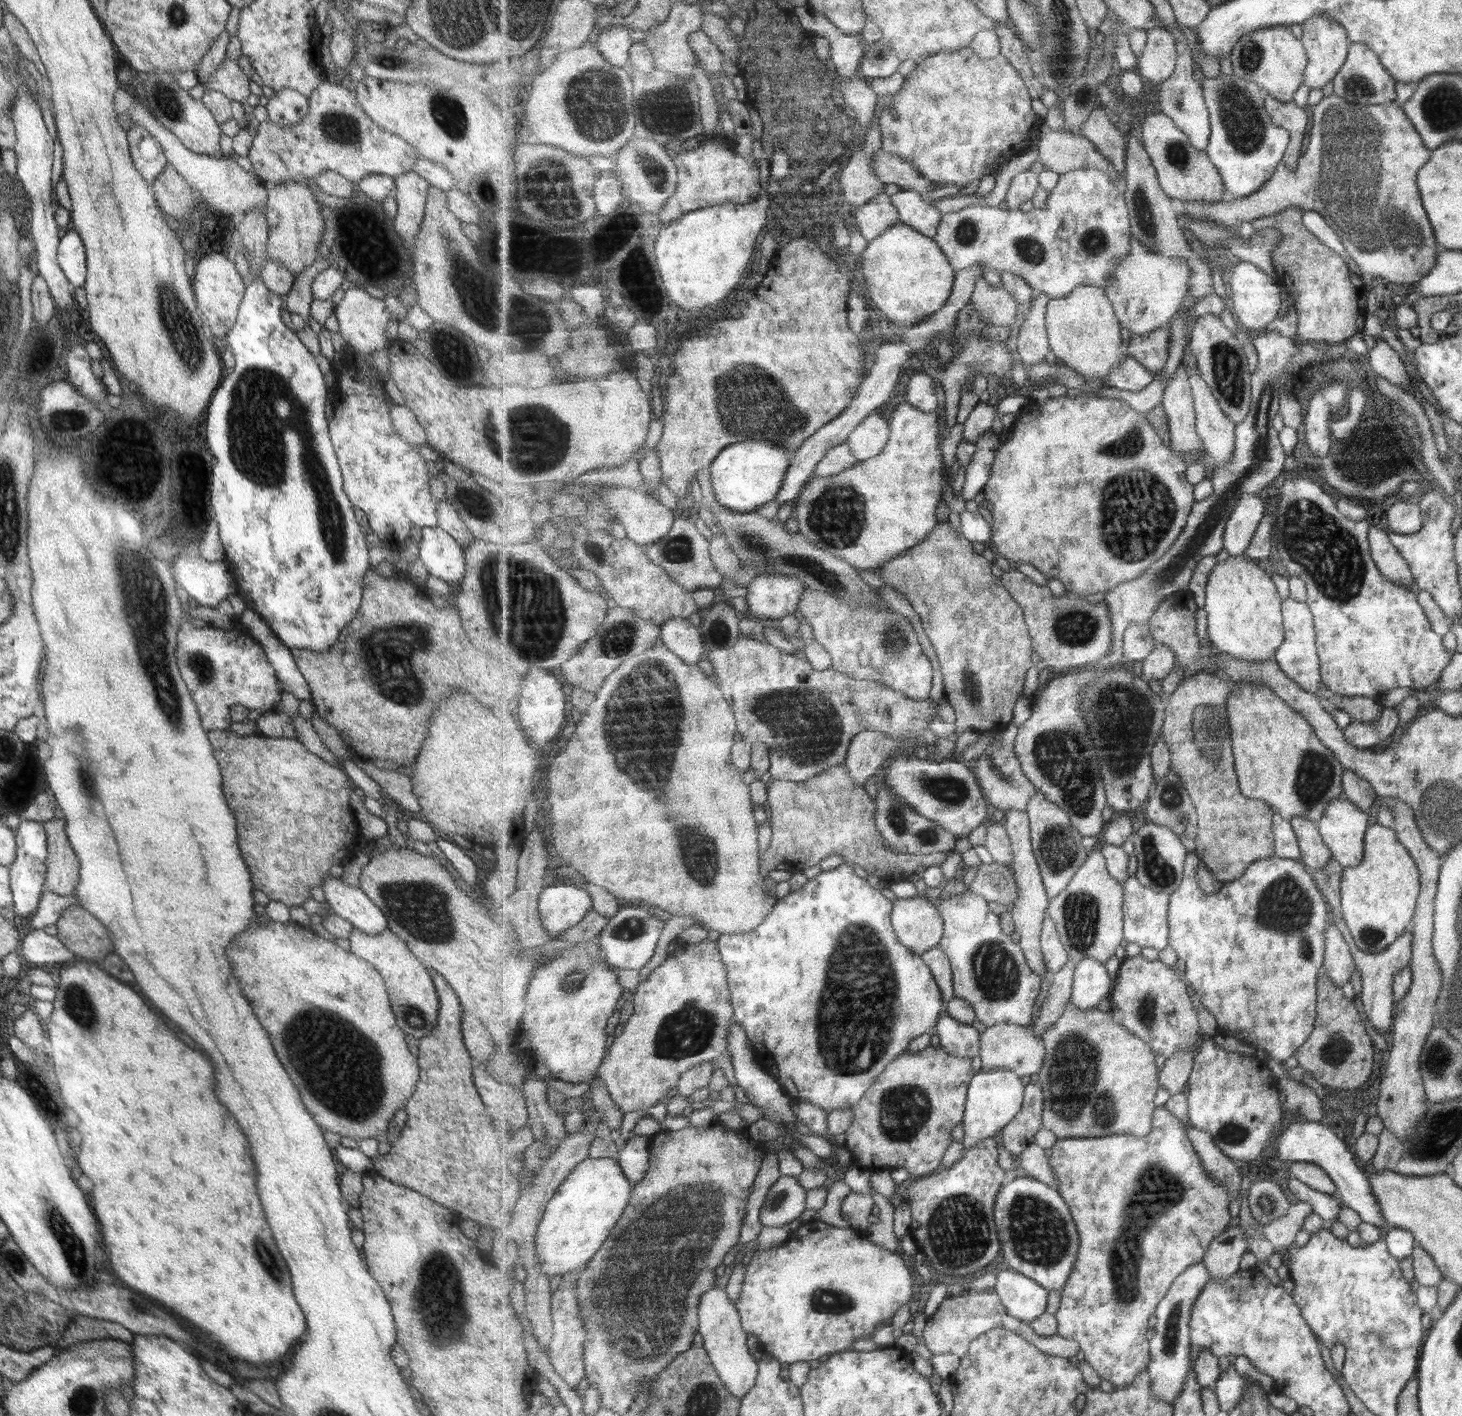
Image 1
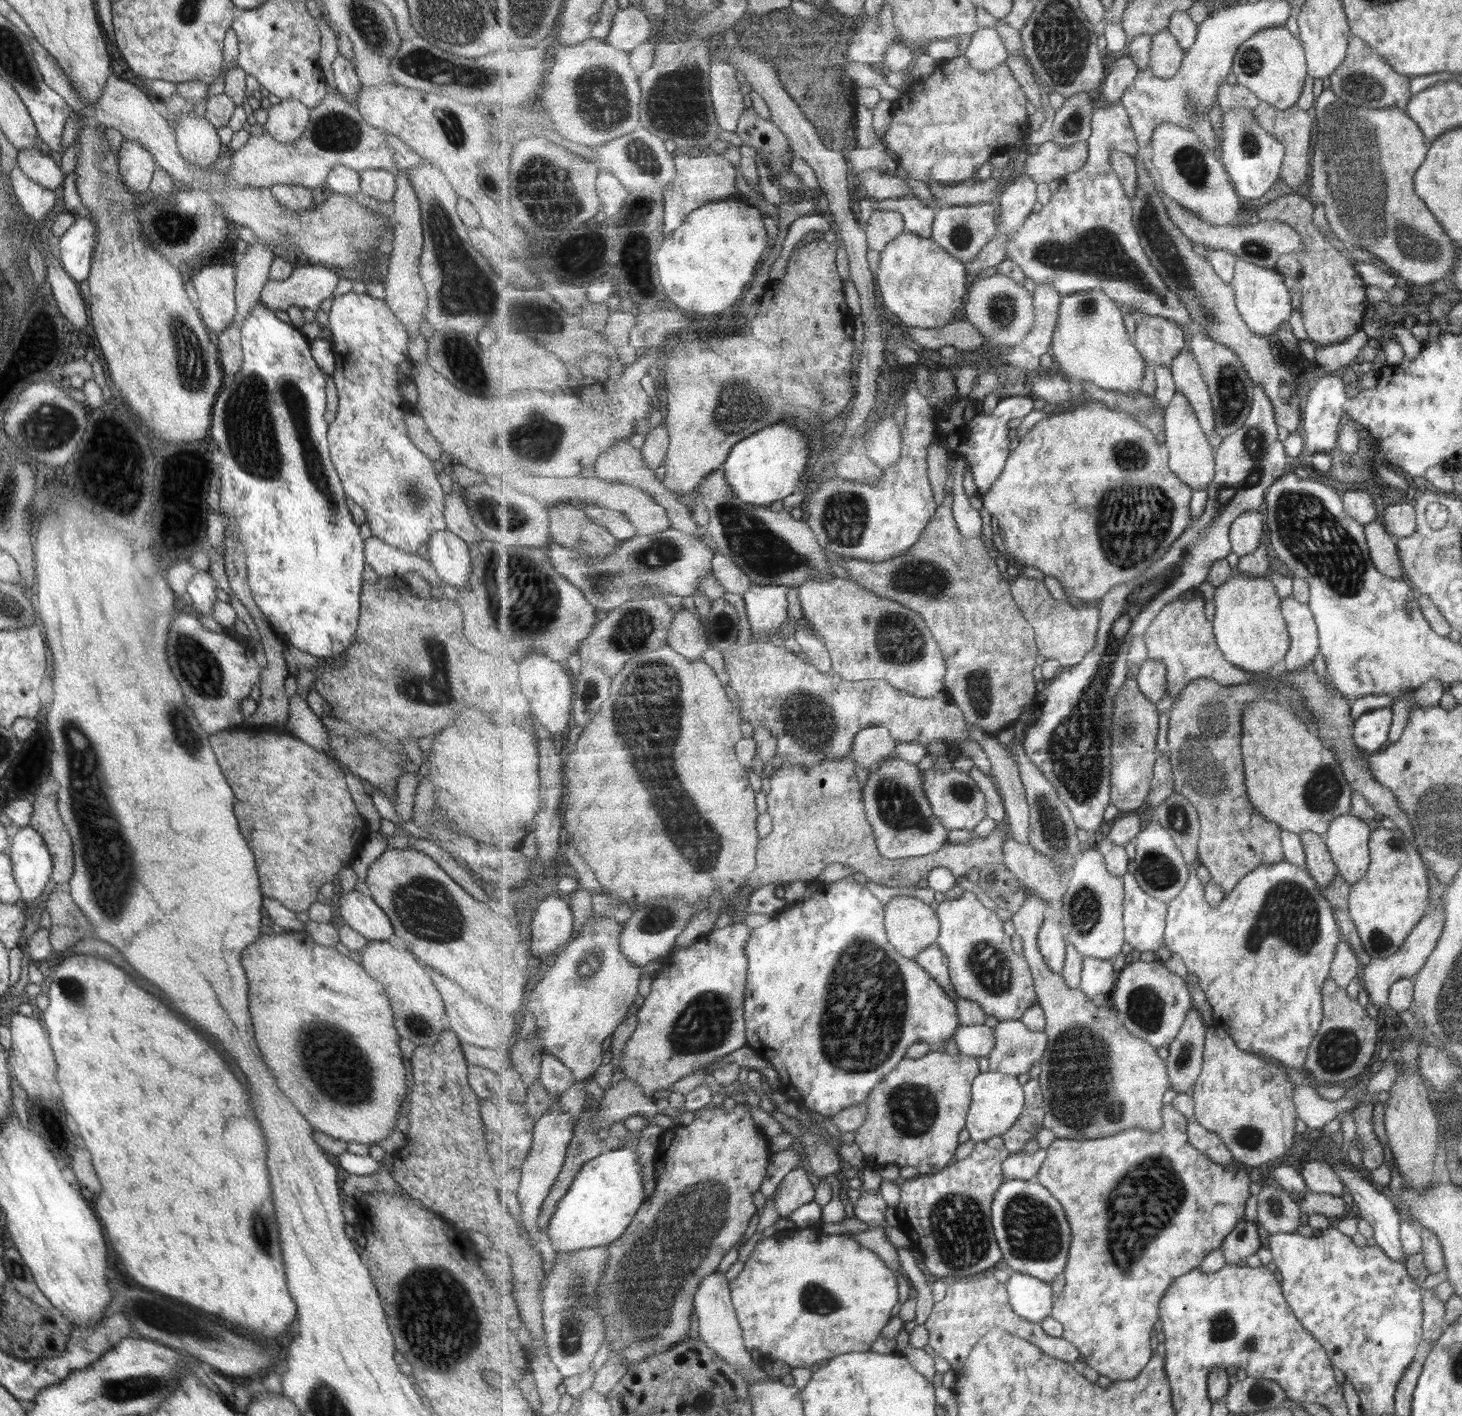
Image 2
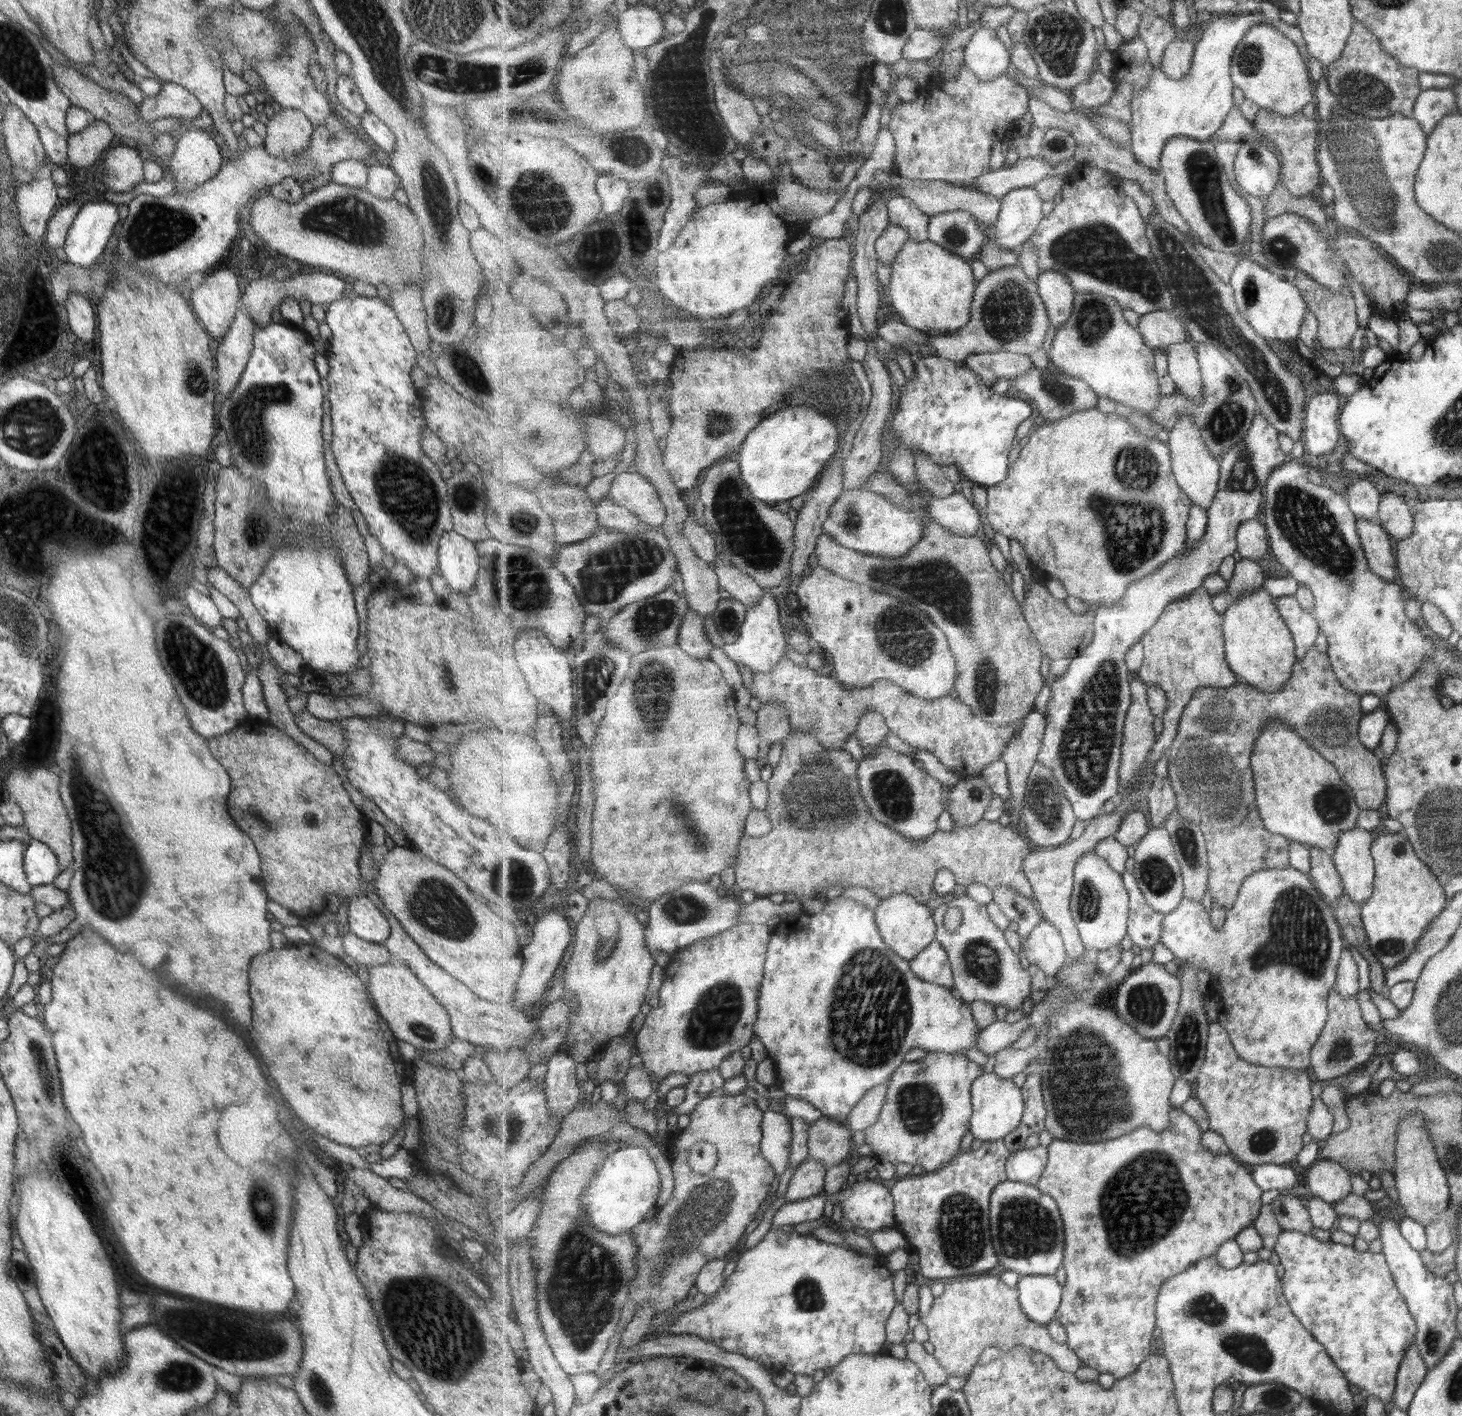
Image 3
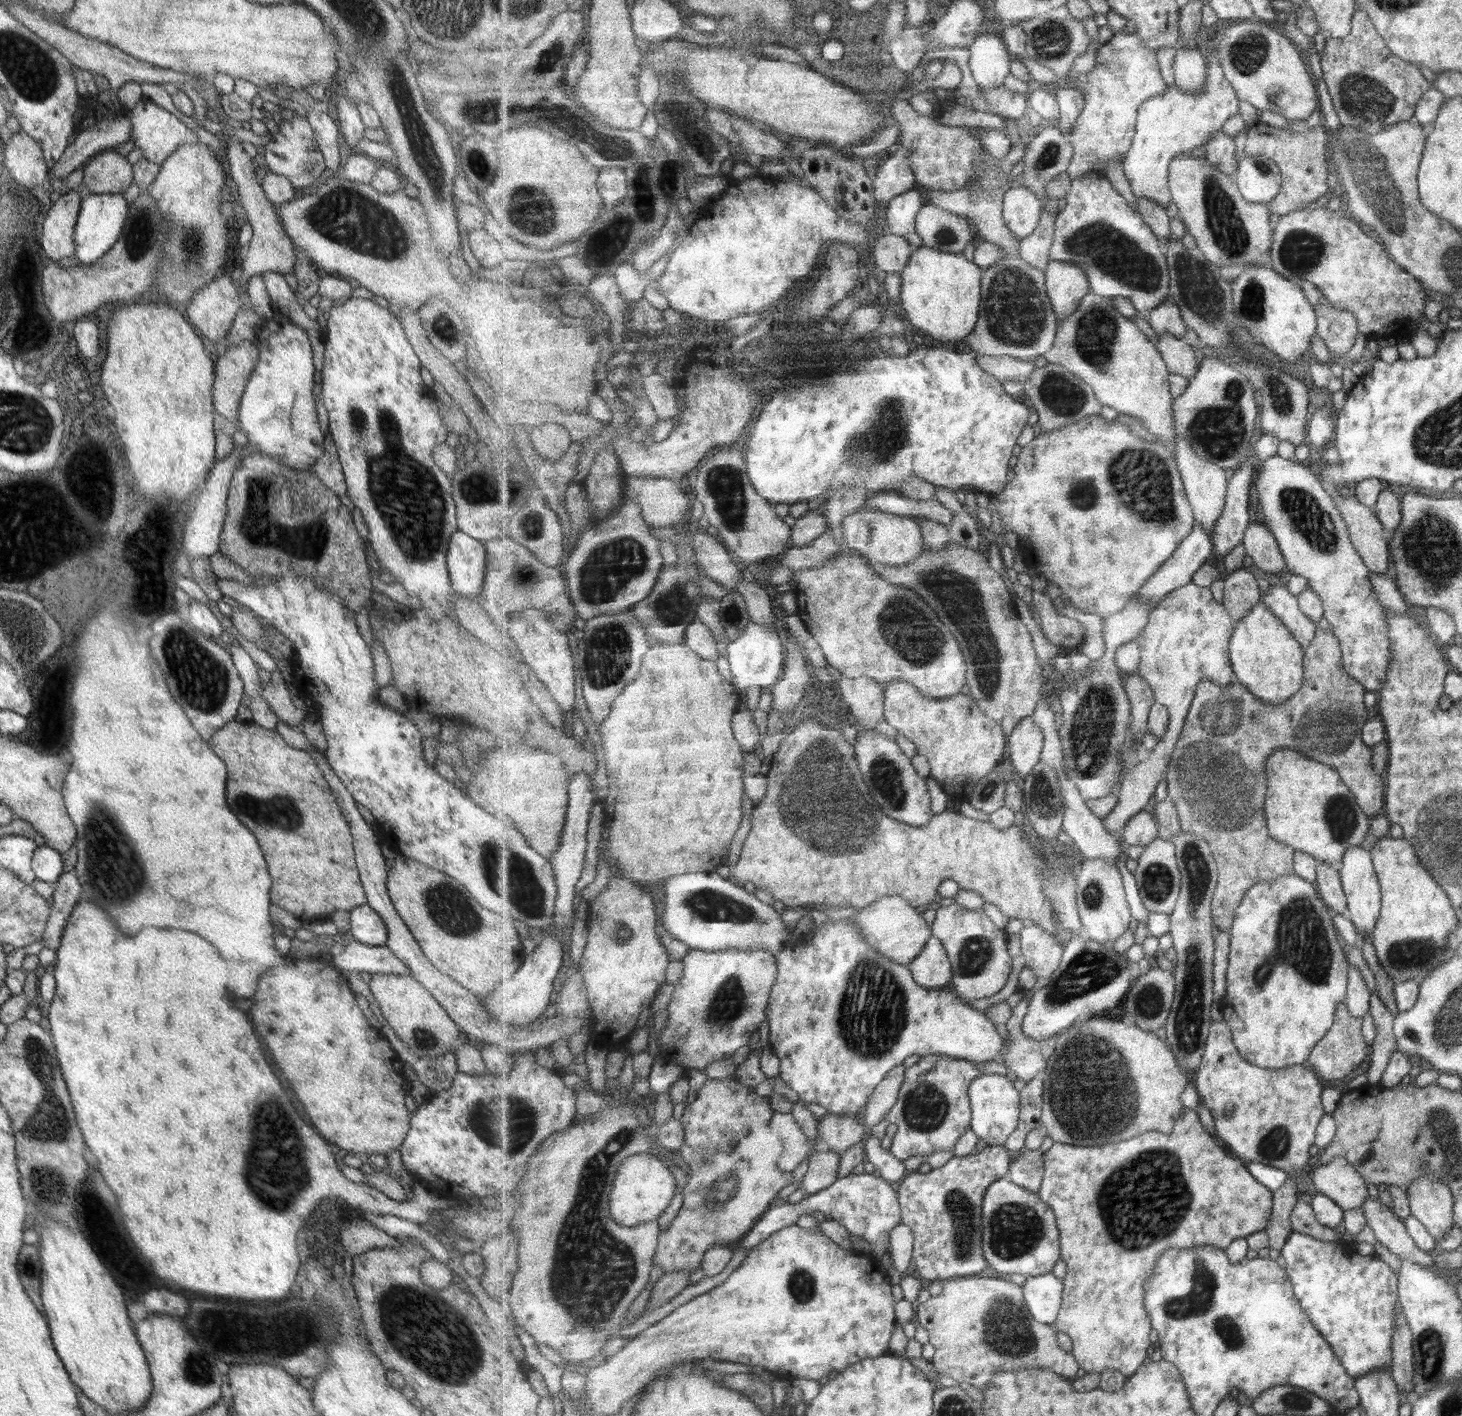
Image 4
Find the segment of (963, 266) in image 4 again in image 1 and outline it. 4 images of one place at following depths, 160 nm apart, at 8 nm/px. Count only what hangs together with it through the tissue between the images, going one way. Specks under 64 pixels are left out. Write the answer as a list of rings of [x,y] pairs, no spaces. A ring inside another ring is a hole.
[[[898,222],[879,239],[868,243],[861,260],[860,277],[867,284],[871,306],[877,307],[891,321],[898,322],[901,328],[905,328],[918,325],[946,306],[953,292],[956,271],[948,256],[941,250],[940,244],[932,237],[924,236],[916,229]]]

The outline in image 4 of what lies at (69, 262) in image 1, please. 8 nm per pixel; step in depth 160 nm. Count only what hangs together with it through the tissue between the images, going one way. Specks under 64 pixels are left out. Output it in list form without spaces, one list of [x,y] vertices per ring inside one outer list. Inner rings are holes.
[[[86,193],[81,197],[74,229],[74,256],[81,264],[91,264],[117,242],[125,223],[127,211],[128,205],[125,203],[122,193],[100,195]]]

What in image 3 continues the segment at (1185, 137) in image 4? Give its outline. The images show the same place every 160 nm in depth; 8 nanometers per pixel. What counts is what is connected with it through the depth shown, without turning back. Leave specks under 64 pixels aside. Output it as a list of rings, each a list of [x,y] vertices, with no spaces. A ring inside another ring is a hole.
[[[1259,11],[1247,15],[1214,16],[1202,26],[1201,39],[1196,43],[1194,52],[1194,63],[1191,72],[1183,80],[1173,80],[1169,78],[1163,70],[1154,68],[1152,79],[1145,89],[1135,89],[1135,97],[1132,103],[1132,128],[1133,144],[1132,152],[1137,161],[1141,164],[1161,171],[1161,153],[1164,152],[1165,145],[1175,136],[1185,136],[1195,140],[1210,140],[1225,124],[1227,114],[1233,110],[1233,79],[1232,62],[1237,45],[1248,34],[1251,27],[1263,23],[1265,16]]]

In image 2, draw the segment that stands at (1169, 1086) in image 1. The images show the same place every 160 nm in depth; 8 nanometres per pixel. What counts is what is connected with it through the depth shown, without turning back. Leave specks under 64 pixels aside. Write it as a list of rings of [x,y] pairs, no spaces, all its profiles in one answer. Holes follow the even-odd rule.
[[[1193,1009],[1188,1012],[1177,1038],[1169,1046],[1170,1055],[1165,1062],[1169,1084],[1177,1094],[1194,1090],[1203,1069],[1207,1031],[1200,1013]]]

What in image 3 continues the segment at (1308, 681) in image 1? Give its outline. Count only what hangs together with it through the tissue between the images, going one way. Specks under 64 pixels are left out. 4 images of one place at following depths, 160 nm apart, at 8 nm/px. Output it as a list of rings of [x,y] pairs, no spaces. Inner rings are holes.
[[[1293,595],[1276,598],[1276,604],[1288,624],[1292,640],[1295,642],[1296,660],[1301,660],[1304,654],[1314,646],[1318,624],[1311,613],[1303,611],[1299,607]]]

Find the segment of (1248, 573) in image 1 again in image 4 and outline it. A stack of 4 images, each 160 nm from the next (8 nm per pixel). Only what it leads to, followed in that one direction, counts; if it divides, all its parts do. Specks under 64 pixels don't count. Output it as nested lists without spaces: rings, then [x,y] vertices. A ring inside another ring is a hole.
[[[1262,601],[1237,623],[1230,643],[1230,659],[1238,682],[1245,684],[1265,703],[1289,701],[1303,682],[1303,650],[1289,633],[1288,626]]]

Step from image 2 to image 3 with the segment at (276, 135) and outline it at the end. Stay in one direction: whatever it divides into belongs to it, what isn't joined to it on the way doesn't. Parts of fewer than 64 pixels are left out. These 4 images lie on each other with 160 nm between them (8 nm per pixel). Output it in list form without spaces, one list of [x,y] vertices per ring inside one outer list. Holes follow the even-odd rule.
[[[280,108],[277,113],[273,114],[271,120],[266,123],[266,136],[263,139],[262,146],[273,157],[280,161],[287,161],[291,157],[301,155],[310,143],[310,137],[313,131],[309,120],[305,118],[303,113],[291,108]]]

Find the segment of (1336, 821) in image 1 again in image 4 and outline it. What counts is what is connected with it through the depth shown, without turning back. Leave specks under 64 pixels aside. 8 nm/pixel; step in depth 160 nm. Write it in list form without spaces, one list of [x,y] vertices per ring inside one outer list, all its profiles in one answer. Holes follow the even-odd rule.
[[[1350,847],[1343,855],[1341,861],[1340,884],[1347,897],[1347,915],[1352,922],[1358,939],[1361,936],[1372,934],[1375,921],[1380,909],[1380,888],[1374,873],[1370,853],[1365,848]]]

